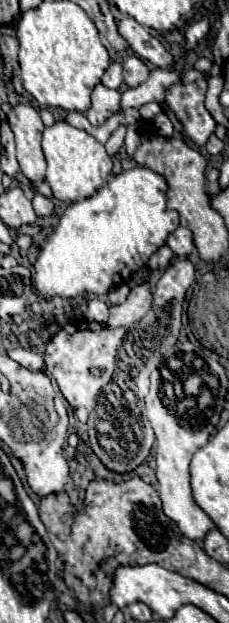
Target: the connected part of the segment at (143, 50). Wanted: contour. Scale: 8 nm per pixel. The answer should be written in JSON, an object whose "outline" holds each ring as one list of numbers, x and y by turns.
{"outline":[[133,18,117,20,117,28,119,28,119,34,125,38,125,42,129,44,129,48,135,54,139,54,139,58,149,60,151,64,155,64,159,68,173,66,171,54,165,50,165,46,155,36,149,34,149,28,141,26]]}

